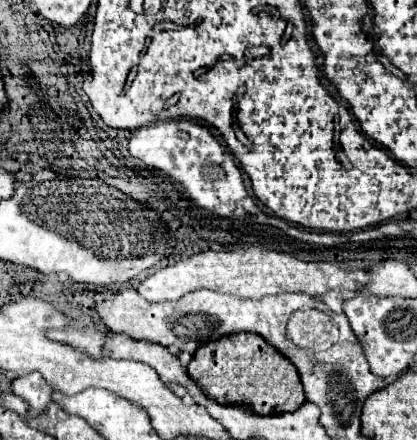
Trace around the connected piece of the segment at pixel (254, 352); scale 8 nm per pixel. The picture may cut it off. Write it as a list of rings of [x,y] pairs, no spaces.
[[[234,333],[206,343],[188,363],[188,375],[218,403],[248,403],[256,413],[294,411],[306,399],[296,367],[256,333]]]

